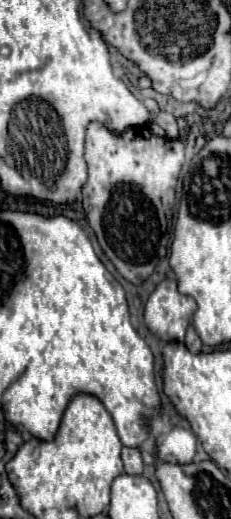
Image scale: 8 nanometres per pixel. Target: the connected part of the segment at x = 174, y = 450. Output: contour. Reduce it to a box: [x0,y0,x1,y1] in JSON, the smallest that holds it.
[154,428,196,464]

